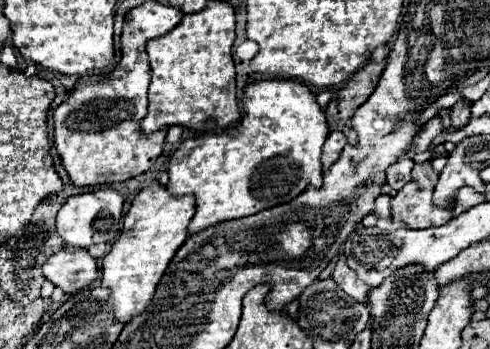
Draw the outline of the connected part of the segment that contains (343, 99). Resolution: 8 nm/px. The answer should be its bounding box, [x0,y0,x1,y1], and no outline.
[326,62,386,144]

